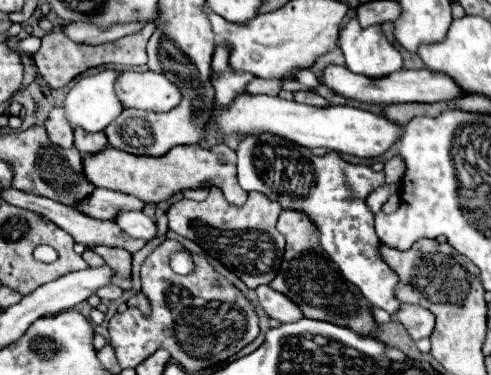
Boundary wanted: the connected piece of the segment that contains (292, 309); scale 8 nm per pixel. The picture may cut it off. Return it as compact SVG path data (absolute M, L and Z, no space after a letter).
M258 286L256 296L258 296L258 302L264 308L266 316L270 316L274 320L296 322L302 318L300 308L292 300L286 300L286 296L282 296L280 292L272 292L270 286Z

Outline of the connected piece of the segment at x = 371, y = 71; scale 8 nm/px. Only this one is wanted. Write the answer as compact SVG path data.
M352 18L348 26L340 34L340 48L346 56L346 66L354 74L362 74L368 78L384 78L396 70L402 70L402 54L386 40L380 26L360 28L358 20Z

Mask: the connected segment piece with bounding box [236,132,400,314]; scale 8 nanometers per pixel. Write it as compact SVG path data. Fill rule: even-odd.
M268 132L242 138L236 154L238 182L246 192L262 192L284 210L296 210L308 216L320 232L322 250L340 268L344 278L356 284L372 306L390 314L398 312L400 302L394 296L398 276L378 256L380 240L374 232L374 214L366 206L366 196L384 184L384 172L374 172L370 166L362 164L350 164L342 160L338 152L314 156L308 148Z

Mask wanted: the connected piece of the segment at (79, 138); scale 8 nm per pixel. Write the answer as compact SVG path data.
M78 128L78 132L74 132L74 146L78 148L78 152L82 156L90 156L90 154L102 152L110 144L108 144L106 134L88 134L88 132L82 132Z

